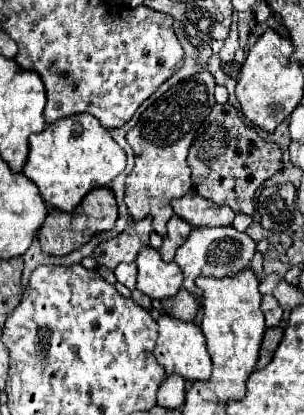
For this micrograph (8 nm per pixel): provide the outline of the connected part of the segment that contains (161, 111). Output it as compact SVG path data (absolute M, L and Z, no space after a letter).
M206 70L178 82L166 94L162 94L158 102L146 108L140 114L138 124L126 134L126 140L134 150L136 164L126 178L124 202L132 222L150 216L152 226L160 236L166 234L166 222L174 214L170 202L192 190L186 156L196 130L214 106L214 86L214 76Z

